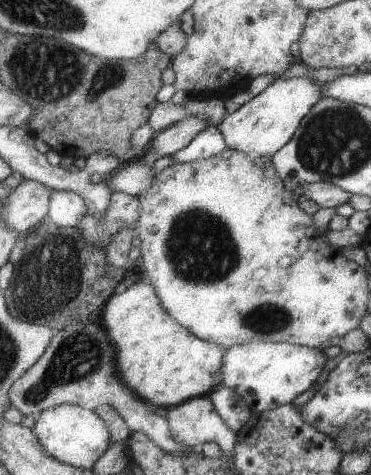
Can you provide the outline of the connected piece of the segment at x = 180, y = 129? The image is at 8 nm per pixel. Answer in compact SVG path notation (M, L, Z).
M198 114L193 115L156 135L151 142L151 148L159 157L173 156L189 146L209 126L211 125Z

